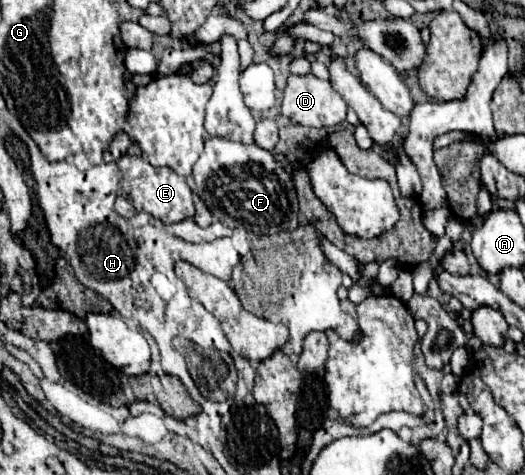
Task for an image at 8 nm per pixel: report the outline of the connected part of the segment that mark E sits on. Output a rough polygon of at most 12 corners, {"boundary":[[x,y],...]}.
{"boundary":[[124,154],[122,196],[164,224],[194,216],[184,176]]}

